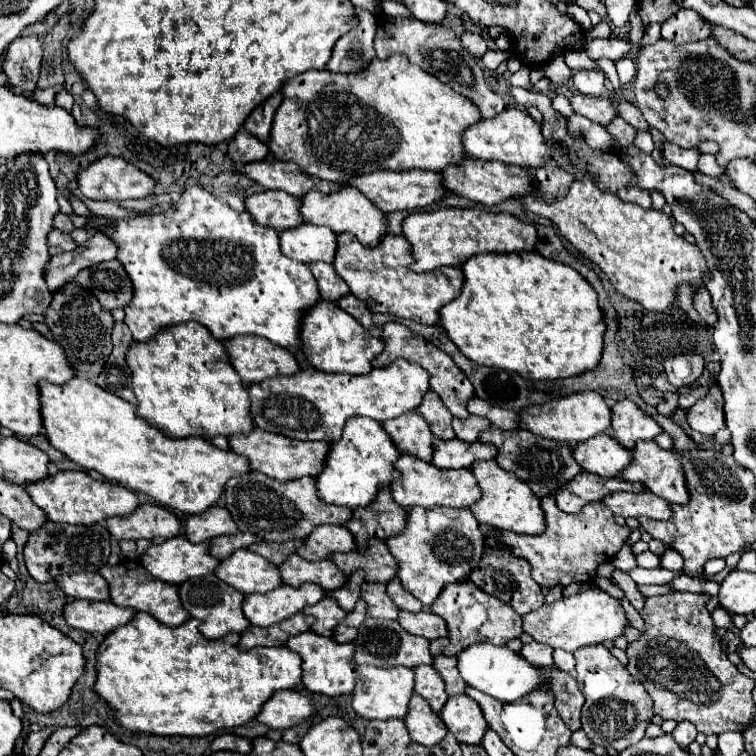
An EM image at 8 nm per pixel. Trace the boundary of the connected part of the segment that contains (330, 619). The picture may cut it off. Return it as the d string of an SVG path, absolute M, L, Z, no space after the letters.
M324 596L318 604L314 604L310 608L304 608L302 612L316 618L316 622L312 626L312 632L316 632L320 636L332 636L334 626L338 626L346 616L346 612L328 596Z

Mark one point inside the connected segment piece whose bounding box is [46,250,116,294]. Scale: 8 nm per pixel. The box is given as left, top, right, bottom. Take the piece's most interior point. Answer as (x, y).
(62, 269)

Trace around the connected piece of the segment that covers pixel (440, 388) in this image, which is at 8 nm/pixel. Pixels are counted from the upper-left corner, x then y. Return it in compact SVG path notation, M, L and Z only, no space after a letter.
M388 322L384 324L382 328L382 342L384 342L384 350L380 356L376 356L372 360L372 366L374 368L384 368L388 366L392 360L396 358L404 358L408 362L414 362L418 366L422 366L424 370L428 370L430 374L430 388L440 396L440 400L444 402L444 406L450 410L452 416L456 418L466 418L468 416L468 410L466 410L466 404L468 400L474 396L474 386L470 384L470 380L460 372L460 368L452 362L452 358L442 352L440 348L434 348L430 342L426 342L424 338L416 336L410 332L410 328L398 324L398 322Z

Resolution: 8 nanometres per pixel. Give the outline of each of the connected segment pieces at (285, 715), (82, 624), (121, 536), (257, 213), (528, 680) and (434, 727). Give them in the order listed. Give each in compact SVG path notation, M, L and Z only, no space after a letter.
M284 690L276 692L274 698L270 698L266 704L262 704L256 720L270 726L270 728L290 728L298 722L314 716L314 704L300 694L298 690Z
M72 600L62 612L68 626L104 636L126 624L134 614L136 612L132 608L92 600Z
M140 504L130 516L106 518L106 528L116 540L152 540L156 536L174 538L180 532L180 522L162 506Z
M264 190L244 198L244 206L252 220L260 226L276 228L276 232L302 224L300 200L278 190Z
M486 642L484 644L472 644L470 648L464 648L456 656L456 660L458 660L456 668L468 686L478 688L480 692L490 694L502 702L516 702L522 696L526 696L528 692L536 690L538 686L544 686L546 682L550 682L552 670L554 670L554 666L548 666L548 668L530 666L530 662L526 658L514 654L506 646L492 646Z
M418 694L410 698L410 708L404 718L404 724L408 728L410 738L422 746L434 746L448 734L440 716L432 712L426 700L422 700L422 696Z

